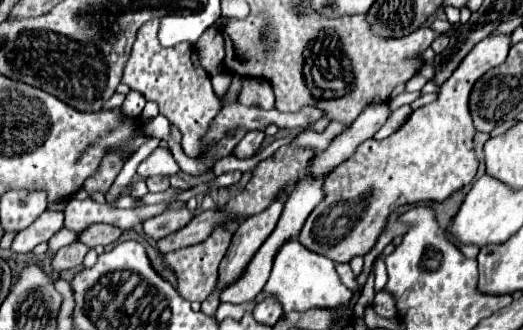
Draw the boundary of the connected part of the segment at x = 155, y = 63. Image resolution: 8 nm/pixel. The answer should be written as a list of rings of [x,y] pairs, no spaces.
[[[152,18],[148,20],[140,30],[138,30],[138,38],[134,42],[134,48],[130,52],[130,58],[124,66],[124,76],[122,76],[122,82],[126,86],[130,86],[130,90],[136,90],[140,92],[148,102],[156,102],[158,108],[160,108],[160,114],[166,116],[170,120],[172,126],[176,126],[182,134],[182,150],[186,152],[186,156],[190,158],[200,158],[210,146],[214,144],[208,144],[204,146],[200,140],[204,138],[204,134],[208,132],[208,126],[212,124],[212,120],[216,118],[216,114],[220,112],[222,104],[218,102],[214,90],[212,90],[212,84],[210,84],[210,78],[208,78],[208,72],[202,70],[198,59],[198,52],[196,48],[187,42],[176,44],[174,48],[162,48],[160,42],[158,42],[158,26],[160,26],[160,20],[158,18]]]

